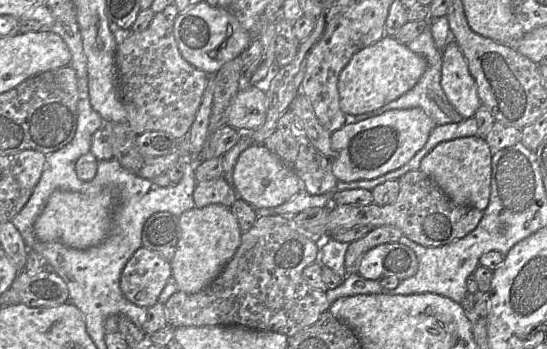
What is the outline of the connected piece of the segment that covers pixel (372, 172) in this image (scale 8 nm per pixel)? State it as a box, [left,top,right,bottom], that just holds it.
[331,108,435,182]

